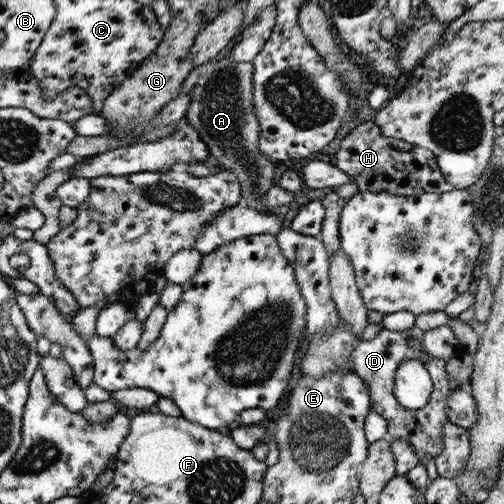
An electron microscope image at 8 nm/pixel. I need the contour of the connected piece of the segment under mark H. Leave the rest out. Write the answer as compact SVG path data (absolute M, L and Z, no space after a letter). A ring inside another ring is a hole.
M372 121L356 125L339 142L334 166L349 178L357 180L361 190L387 190L395 196L413 196L423 192L441 194L454 189L443 178L432 152L409 142L384 136Z

